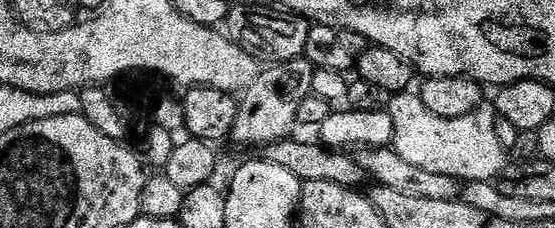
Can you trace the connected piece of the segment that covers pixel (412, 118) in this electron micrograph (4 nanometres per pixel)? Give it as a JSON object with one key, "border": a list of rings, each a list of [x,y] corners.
{"border":[[[416,92],[398,93],[387,105],[394,120],[391,147],[407,163],[423,167],[423,171],[435,171],[435,175],[451,175],[459,182],[491,181],[500,178],[507,164],[507,150],[495,135],[495,119],[498,117],[492,104],[483,103],[471,115],[459,115],[459,119],[439,119],[423,107]]]}

